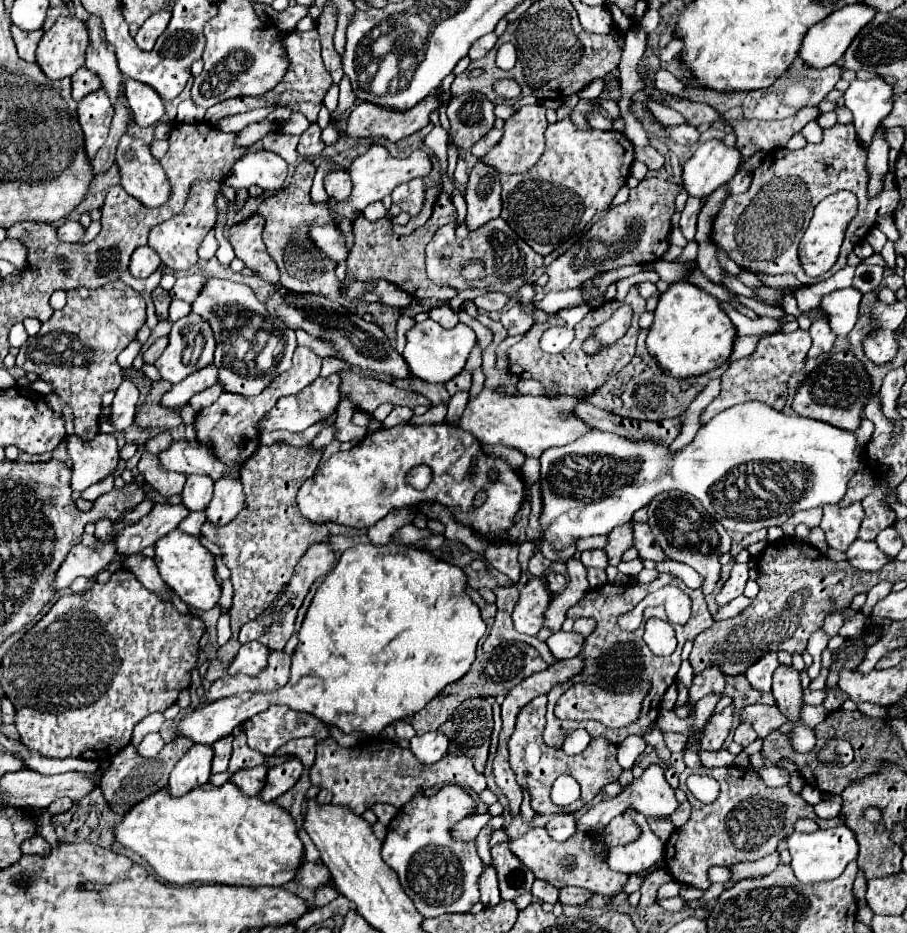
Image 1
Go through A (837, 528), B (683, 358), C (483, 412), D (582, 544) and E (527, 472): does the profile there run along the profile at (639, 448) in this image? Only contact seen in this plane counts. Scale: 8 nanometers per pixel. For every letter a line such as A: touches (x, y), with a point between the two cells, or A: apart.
A: touches (830, 503)
B: apart
C: touches (564, 445)
D: touches (587, 537)
E: touches (539, 468)

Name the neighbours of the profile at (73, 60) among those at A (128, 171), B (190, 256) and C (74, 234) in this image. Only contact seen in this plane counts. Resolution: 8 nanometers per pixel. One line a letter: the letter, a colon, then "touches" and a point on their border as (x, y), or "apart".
A: apart
B: apart
C: apart

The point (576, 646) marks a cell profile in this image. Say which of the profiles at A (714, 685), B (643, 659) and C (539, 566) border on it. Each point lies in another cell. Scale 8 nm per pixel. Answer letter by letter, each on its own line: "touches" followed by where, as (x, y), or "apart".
A: apart
B: touches (584, 646)
C: apart

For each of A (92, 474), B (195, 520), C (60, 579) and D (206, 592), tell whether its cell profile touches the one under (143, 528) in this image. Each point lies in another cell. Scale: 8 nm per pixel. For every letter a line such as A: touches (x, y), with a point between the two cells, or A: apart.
A: apart
B: touches (182, 520)
C: touches (114, 545)
D: touches (164, 535)

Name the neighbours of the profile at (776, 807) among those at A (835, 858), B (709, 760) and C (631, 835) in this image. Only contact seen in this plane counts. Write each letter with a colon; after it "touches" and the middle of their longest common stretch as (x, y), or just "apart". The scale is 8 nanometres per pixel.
A: touches (830, 827)
B: touches (716, 767)
C: apart

